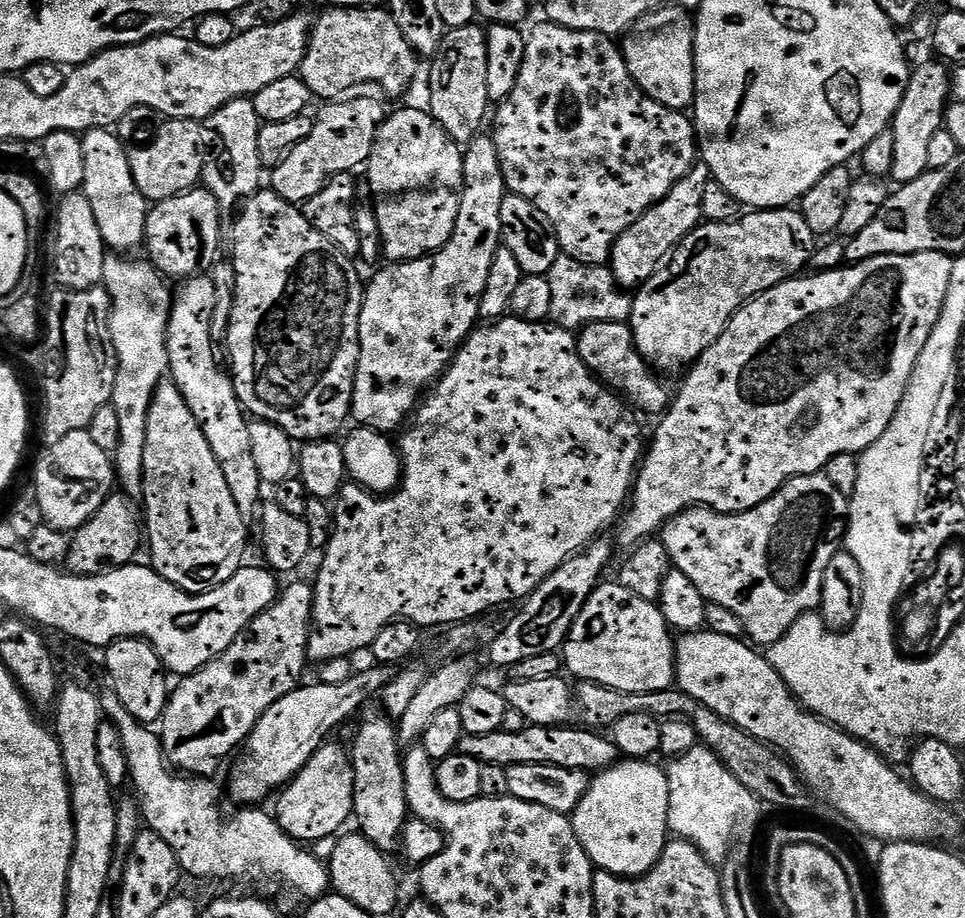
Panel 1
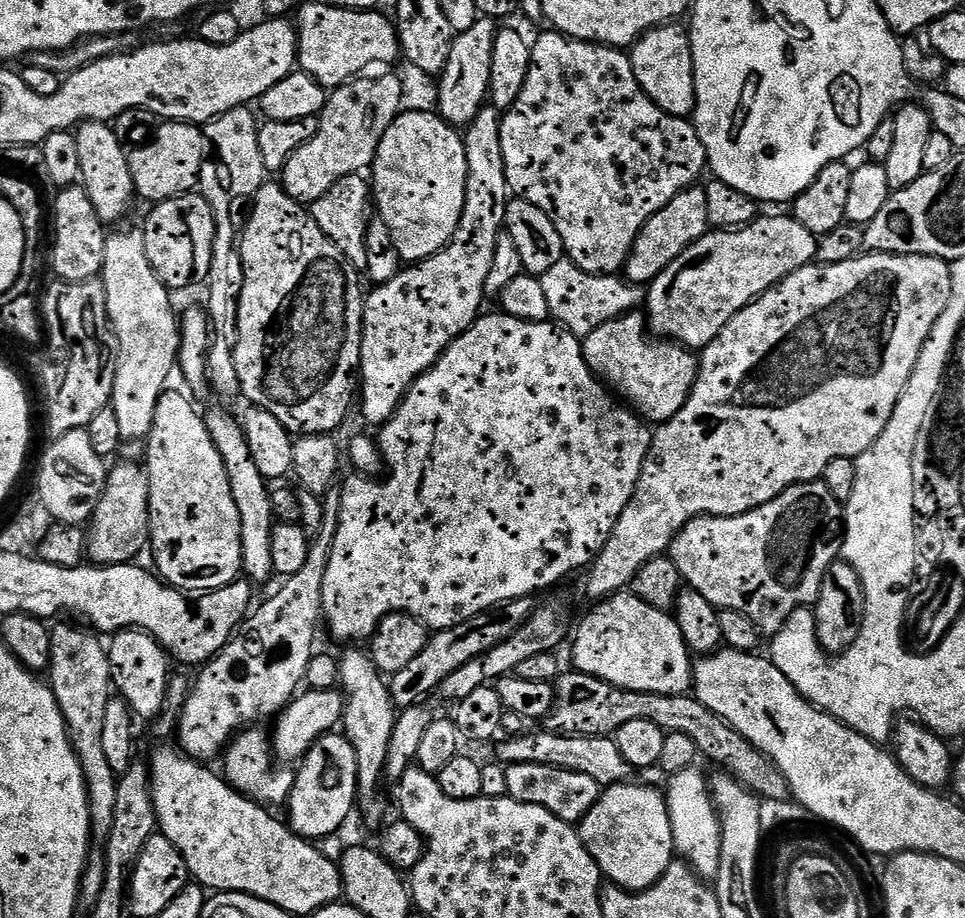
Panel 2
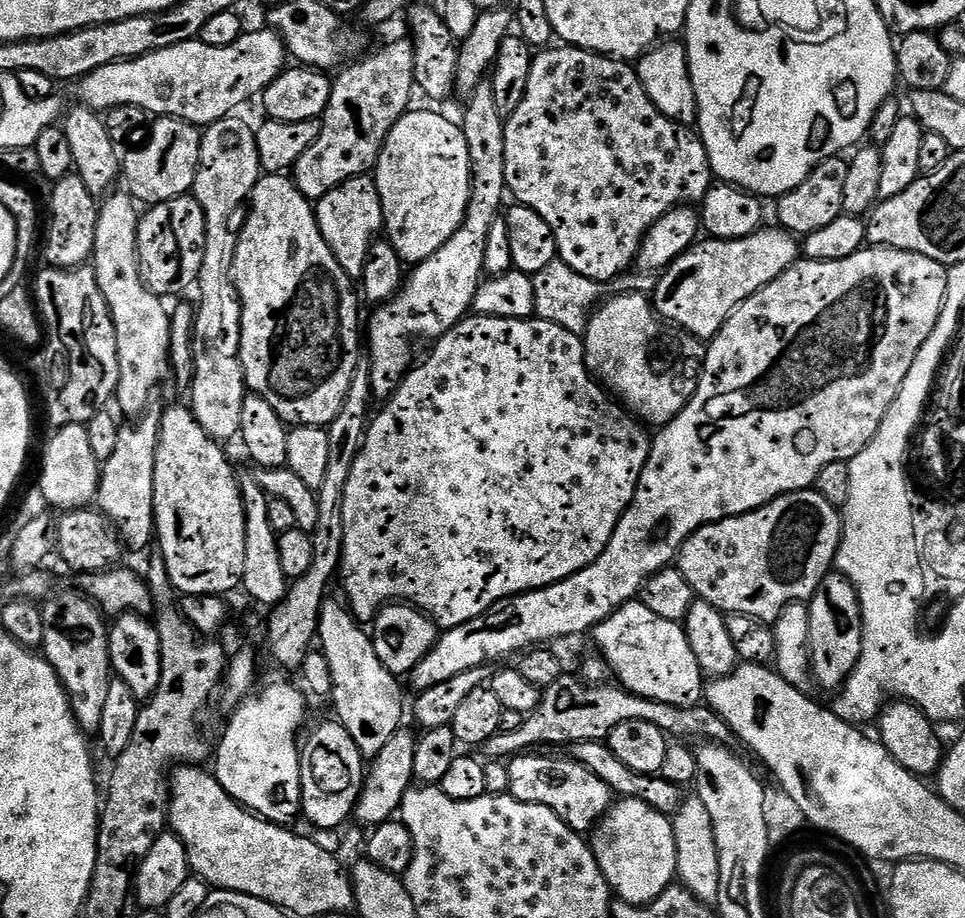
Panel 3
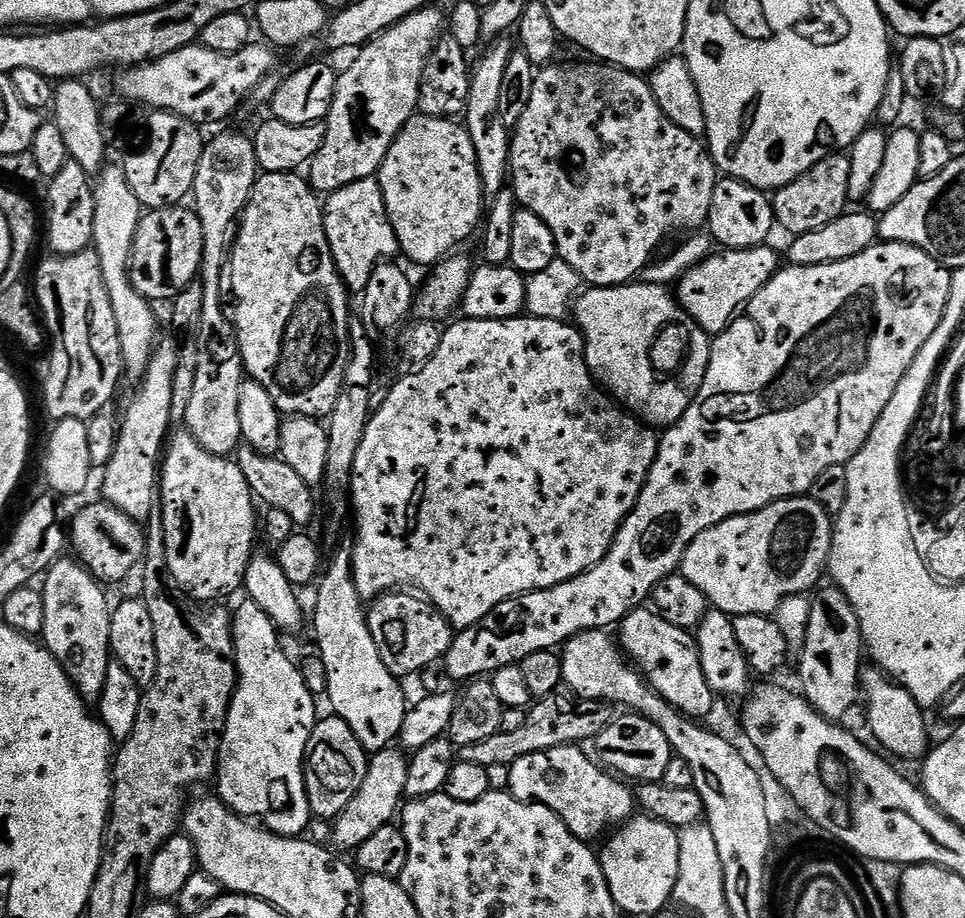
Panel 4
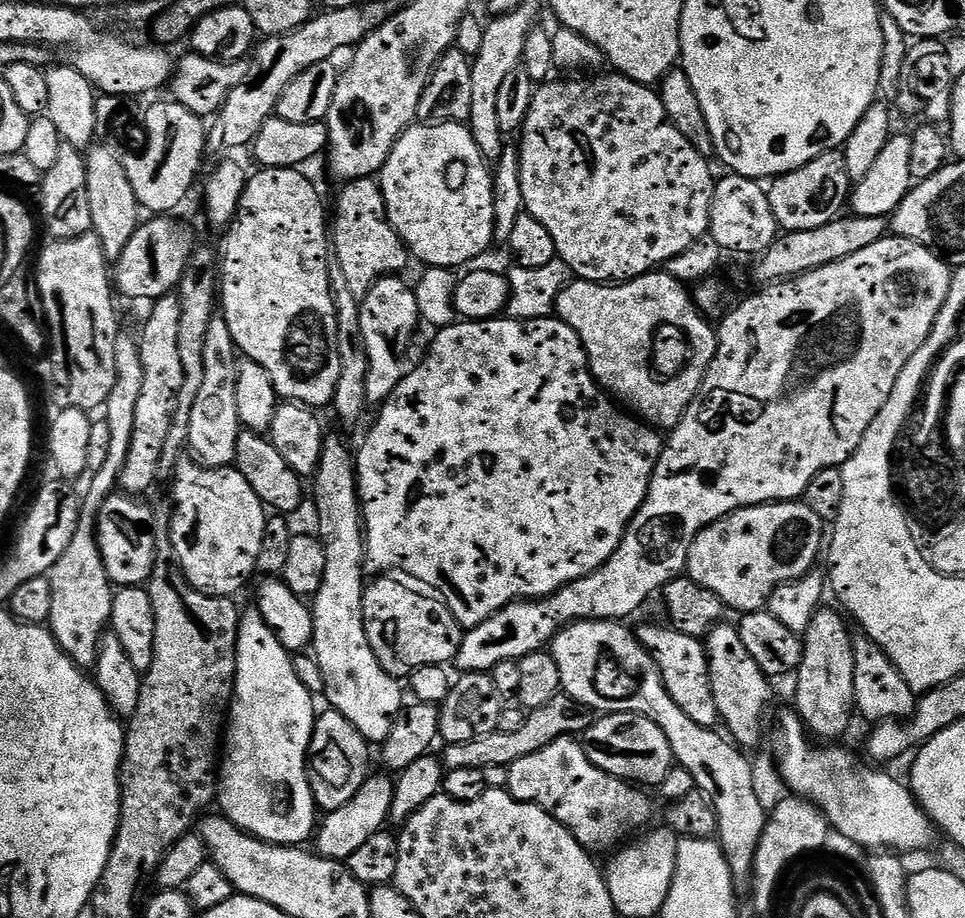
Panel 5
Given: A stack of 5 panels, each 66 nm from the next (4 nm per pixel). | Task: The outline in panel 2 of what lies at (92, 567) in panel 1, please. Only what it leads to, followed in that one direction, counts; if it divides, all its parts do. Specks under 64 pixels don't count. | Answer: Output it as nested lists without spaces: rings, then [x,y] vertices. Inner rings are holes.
[[[136,464],[111,465],[108,483],[90,521],[90,560],[93,565],[131,564],[150,544],[148,473]]]

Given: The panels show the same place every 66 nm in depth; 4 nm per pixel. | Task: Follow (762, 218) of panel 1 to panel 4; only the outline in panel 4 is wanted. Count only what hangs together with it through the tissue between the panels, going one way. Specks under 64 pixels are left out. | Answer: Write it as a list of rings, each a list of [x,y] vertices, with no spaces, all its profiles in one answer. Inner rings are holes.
[[[772,246],[716,250],[675,282],[674,295],[680,308],[696,323],[697,328],[709,334],[719,334],[728,329],[729,320],[737,315],[738,310],[743,309],[750,298],[754,298],[754,294],[758,294],[758,290],[762,290],[762,286],[766,286],[766,282],[770,282],[772,275],[779,272],[781,267],[781,253],[779,256]]]

